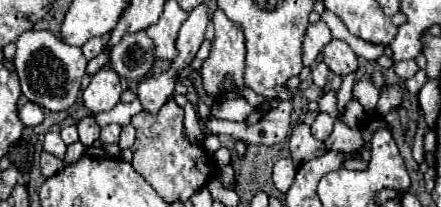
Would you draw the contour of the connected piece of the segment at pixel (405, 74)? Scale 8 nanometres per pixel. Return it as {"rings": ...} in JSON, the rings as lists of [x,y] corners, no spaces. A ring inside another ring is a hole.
{"rings":[[[403,60],[403,62],[397,62],[393,68],[395,68],[397,76],[399,76],[399,78],[403,78],[403,80],[413,78],[413,76],[415,76],[415,72],[419,70],[419,66],[415,64],[415,60]]]}

